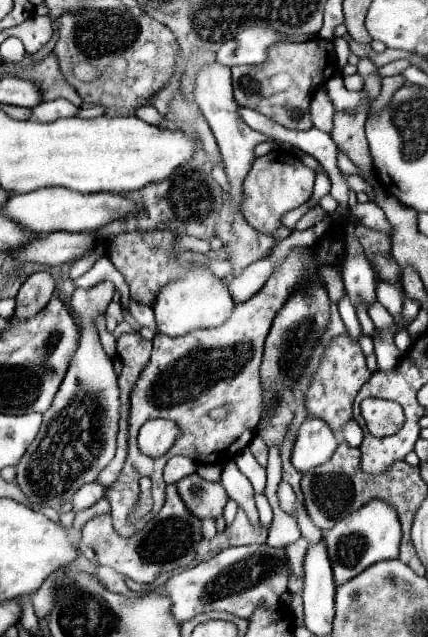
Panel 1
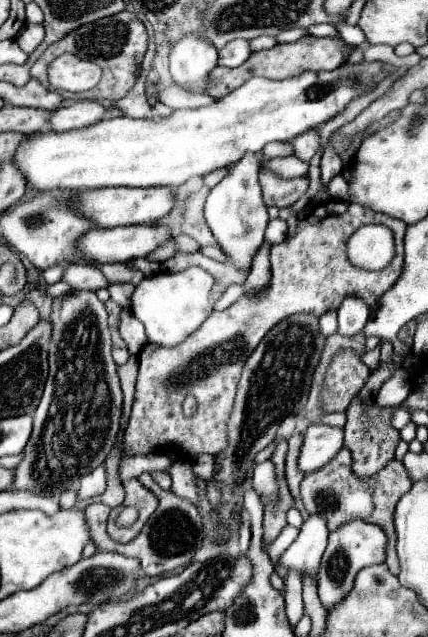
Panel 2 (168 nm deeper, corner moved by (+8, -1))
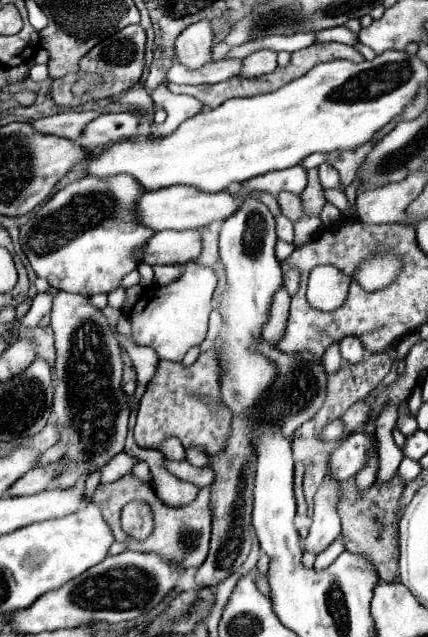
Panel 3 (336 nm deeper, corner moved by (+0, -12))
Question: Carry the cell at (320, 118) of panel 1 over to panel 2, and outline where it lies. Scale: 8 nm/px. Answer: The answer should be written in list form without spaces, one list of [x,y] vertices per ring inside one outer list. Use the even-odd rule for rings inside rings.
[[[311,129],[311,133],[301,133],[301,137],[295,137],[295,141],[291,141],[295,155],[301,161],[309,161],[319,151],[319,139],[319,129]]]

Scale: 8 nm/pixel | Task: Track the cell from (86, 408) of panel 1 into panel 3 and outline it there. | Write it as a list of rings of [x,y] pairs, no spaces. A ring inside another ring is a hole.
[[[59,290],[53,296],[51,328],[55,332],[57,348],[53,414],[57,424],[63,428],[59,442],[69,446],[65,454],[69,464],[63,468],[55,484],[59,488],[69,488],[83,482],[89,472],[101,470],[113,456],[123,452],[129,406],[127,394],[121,388],[121,348],[101,310],[91,306],[87,296]]]

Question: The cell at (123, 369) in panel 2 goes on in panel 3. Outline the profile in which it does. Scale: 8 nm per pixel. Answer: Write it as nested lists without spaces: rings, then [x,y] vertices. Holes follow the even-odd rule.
[[[137,412],[131,414],[129,418],[129,436],[127,436],[127,444],[125,444],[125,452],[131,456],[137,456],[139,460],[146,462],[153,476],[154,488],[158,498],[167,504],[167,506],[187,506],[195,500],[199,488],[183,482],[175,476],[171,476],[165,466],[163,466],[163,454],[157,450],[143,450],[135,444],[133,440],[133,426],[135,426],[135,416]]]

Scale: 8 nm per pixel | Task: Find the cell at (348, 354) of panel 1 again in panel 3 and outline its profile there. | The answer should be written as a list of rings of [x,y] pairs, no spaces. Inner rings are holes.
[[[395,476],[385,486],[371,486],[363,494],[355,492],[353,480],[343,486],[343,500],[339,504],[339,516],[343,522],[345,548],[355,554],[367,556],[381,576],[383,582],[393,582],[397,578],[397,542],[395,542],[395,512],[399,510],[399,498],[403,492],[401,480]]]

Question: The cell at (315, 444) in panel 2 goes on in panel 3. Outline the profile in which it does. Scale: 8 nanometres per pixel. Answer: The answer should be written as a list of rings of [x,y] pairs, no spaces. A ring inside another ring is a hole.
[[[363,430],[363,432],[355,432],[343,438],[331,452],[329,474],[337,482],[345,482],[353,478],[365,466],[373,450],[377,450],[377,438],[373,432]]]

